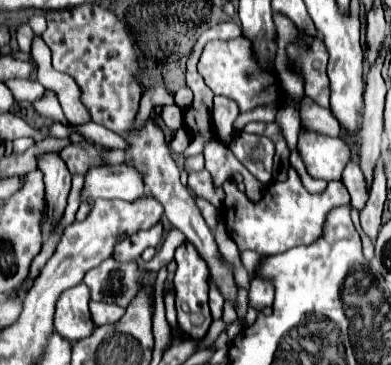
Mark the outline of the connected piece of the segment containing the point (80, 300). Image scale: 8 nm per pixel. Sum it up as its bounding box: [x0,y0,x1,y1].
[54,282,94,342]

